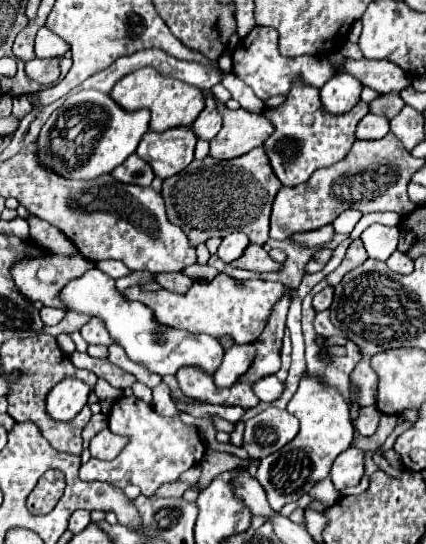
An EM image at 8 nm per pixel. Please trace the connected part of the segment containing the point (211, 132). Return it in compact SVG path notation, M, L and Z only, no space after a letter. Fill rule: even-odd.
M212 97L206 99L206 107L204 111L198 115L198 119L192 123L192 131L196 133L198 139L204 139L204 141L210 141L216 137L216 133L220 131L222 127L222 117L220 113L216 111L216 103Z

